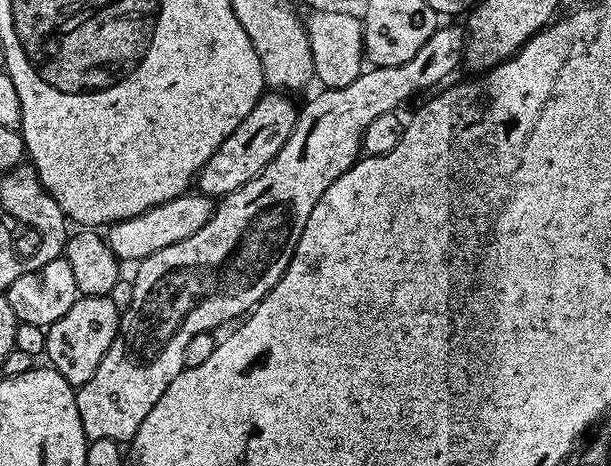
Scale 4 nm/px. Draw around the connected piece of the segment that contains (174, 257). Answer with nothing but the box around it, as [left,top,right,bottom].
[76,24,464,443]

